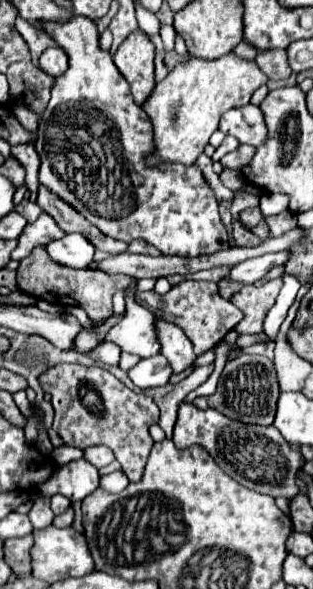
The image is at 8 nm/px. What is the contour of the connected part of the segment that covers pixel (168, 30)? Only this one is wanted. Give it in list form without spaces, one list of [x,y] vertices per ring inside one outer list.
[[[160,22],[160,36],[162,36],[162,42],[164,42],[164,48],[170,52],[174,48],[174,26],[172,24],[164,24]]]

